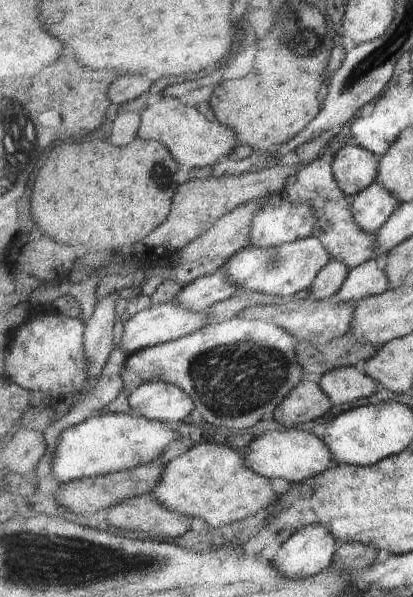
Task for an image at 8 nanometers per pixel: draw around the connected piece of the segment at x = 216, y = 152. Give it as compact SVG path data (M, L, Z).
M167 96L163 98L151 99L149 105L140 111L141 125L139 136L144 140L160 141L169 151L176 157L176 160L186 167L191 168L206 168L206 166L214 166L222 160L222 156L228 157L235 148L240 146L236 132L221 124L219 121L210 122L202 112L199 112L196 107L186 106L180 99Z

